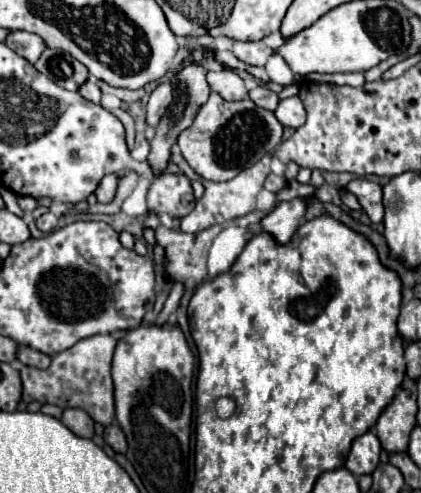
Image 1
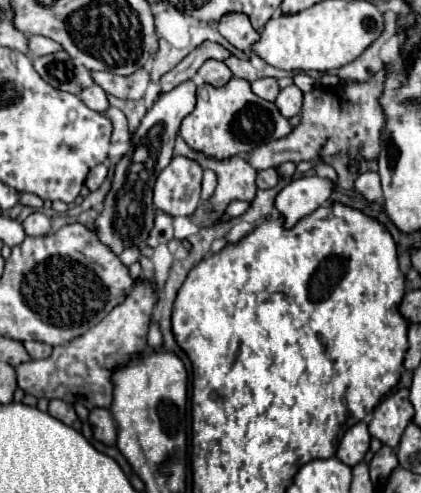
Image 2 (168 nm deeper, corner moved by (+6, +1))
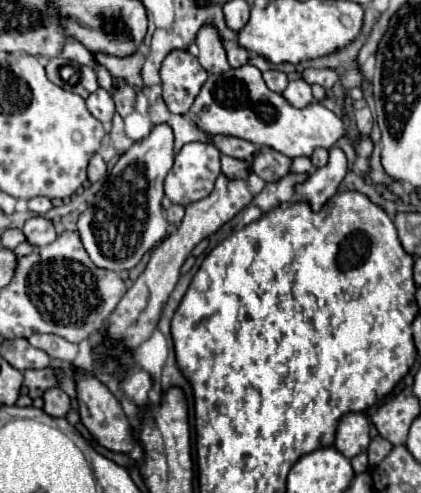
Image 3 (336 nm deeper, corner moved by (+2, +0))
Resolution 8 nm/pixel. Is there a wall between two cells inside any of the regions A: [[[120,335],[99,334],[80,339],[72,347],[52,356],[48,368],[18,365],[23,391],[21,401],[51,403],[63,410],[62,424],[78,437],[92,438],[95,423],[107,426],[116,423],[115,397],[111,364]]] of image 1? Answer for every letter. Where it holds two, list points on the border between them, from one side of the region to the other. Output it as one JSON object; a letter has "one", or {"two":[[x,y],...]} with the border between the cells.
{"A":{"two":[[63,410],[68,407],[79,407],[95,422]]}}

